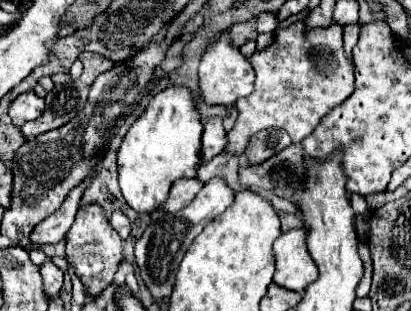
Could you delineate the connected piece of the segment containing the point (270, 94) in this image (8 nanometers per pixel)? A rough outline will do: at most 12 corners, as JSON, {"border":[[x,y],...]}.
{"border":[[302,20],[252,54],[254,92],[222,154],[294,144],[354,90],[342,26]]}

